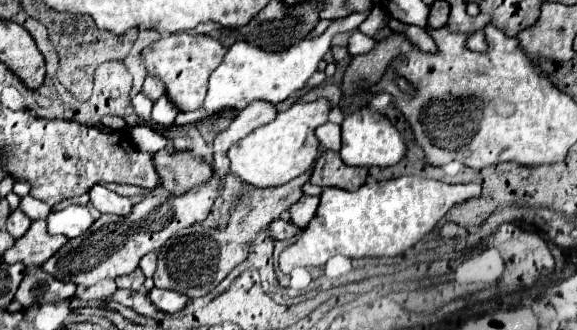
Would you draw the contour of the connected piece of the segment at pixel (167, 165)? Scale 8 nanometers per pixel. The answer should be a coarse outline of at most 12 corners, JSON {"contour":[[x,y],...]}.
{"contour":[[193,152],[153,154],[161,186],[175,196],[207,182],[211,166]]}

